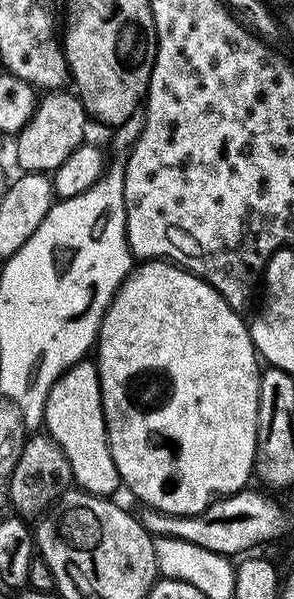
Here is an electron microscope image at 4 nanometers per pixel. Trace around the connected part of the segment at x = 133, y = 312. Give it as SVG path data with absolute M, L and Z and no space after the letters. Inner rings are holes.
M148 260L139 263L137 267L131 271L130 275L122 281L118 287L118 292L114 296L114 301L106 308L106 313L102 319L102 325L98 331L98 339L96 341L96 363L98 366L98 377L100 378L100 394L102 395L102 417L106 423L106 440L110 444L110 453L112 454L112 462L116 462L116 470L118 471L118 479L123 485L130 487L130 492L138 500L143 500L141 503L148 508L155 508L161 512L167 512L173 516L195 516L200 514L214 500L221 500L223 496L231 496L234 492L241 492L247 487L246 484L255 475L256 469L254 460L258 456L258 403L260 402L260 382L262 381L262 372L260 365L260 357L257 350L254 349L254 343L250 337L250 325L244 319L243 313L239 309L233 308L229 302L216 291L207 280L202 280L195 276L193 272L188 272L184 268L178 267L176 264L171 264L164 260Z

